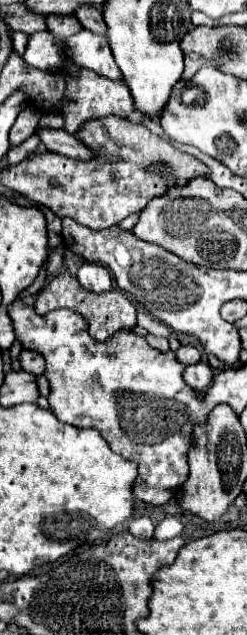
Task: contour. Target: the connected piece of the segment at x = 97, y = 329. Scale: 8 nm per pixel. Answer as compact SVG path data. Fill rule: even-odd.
M62 273L62 275L56 275L40 293L38 293L38 299L36 299L36 311L38 313L48 313L48 311L54 311L54 309L62 309L62 307L68 307L68 309L74 309L74 311L80 311L88 325L90 325L90 333L92 337L96 337L98 341L106 341L114 331L118 329L132 329L136 325L136 307L134 303L128 299L128 295L120 289L114 289L114 291L102 291L102 293L94 293L94 291L88 291L84 289L78 279L70 273Z

